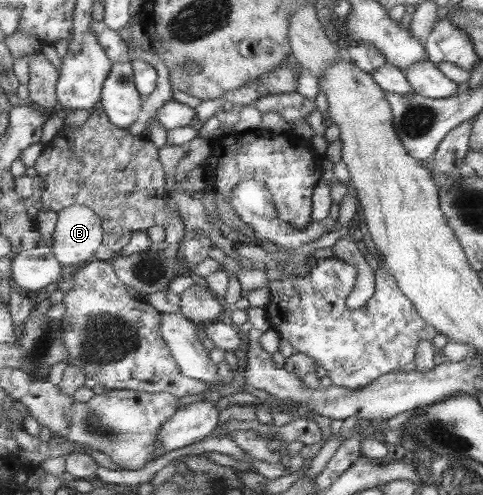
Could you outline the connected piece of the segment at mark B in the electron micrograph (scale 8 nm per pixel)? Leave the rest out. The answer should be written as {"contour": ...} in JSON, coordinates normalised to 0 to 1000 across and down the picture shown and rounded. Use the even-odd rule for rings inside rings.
{"contour":[[[147,414],[120,428],[108,503],[133,537],[195,527],[215,487],[211,440],[176,414]]]}

